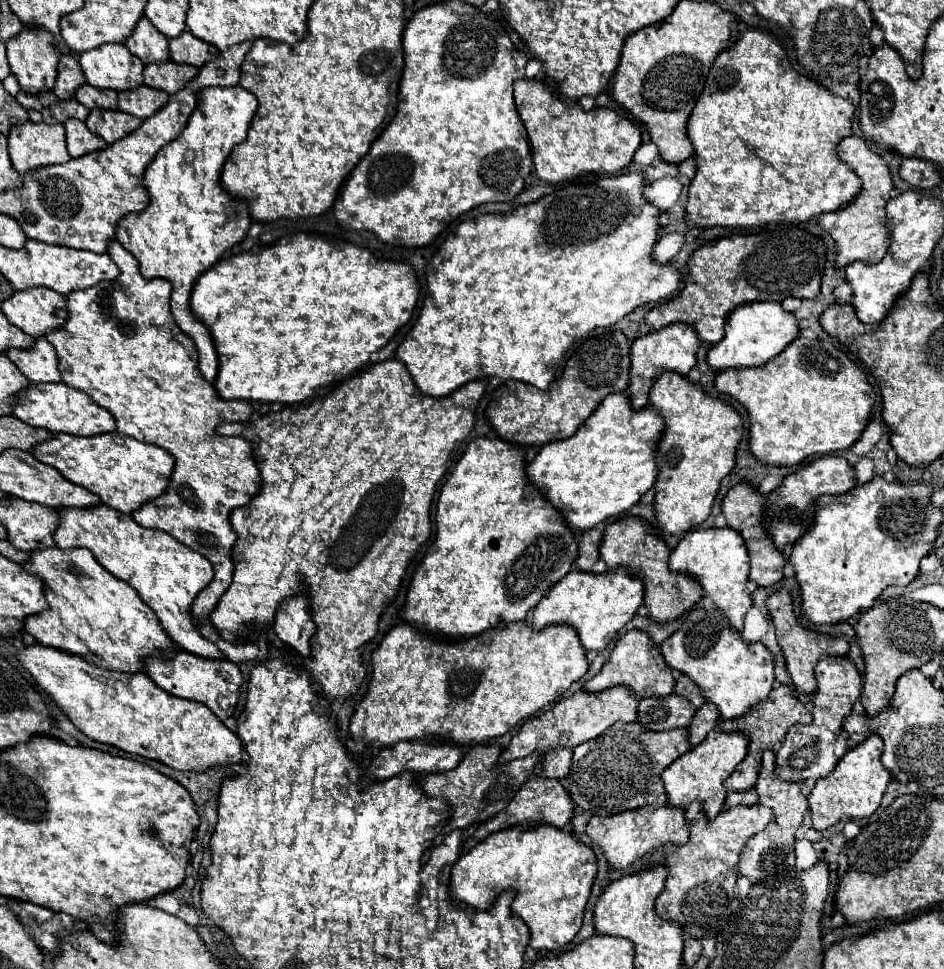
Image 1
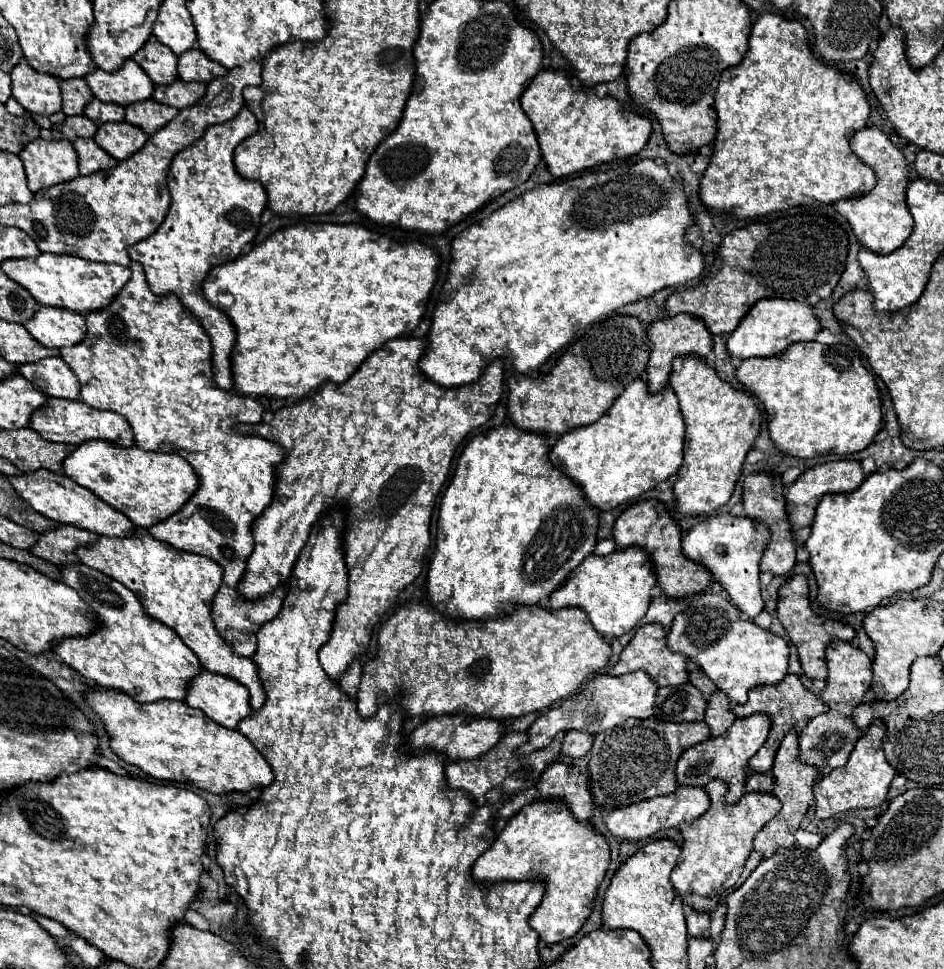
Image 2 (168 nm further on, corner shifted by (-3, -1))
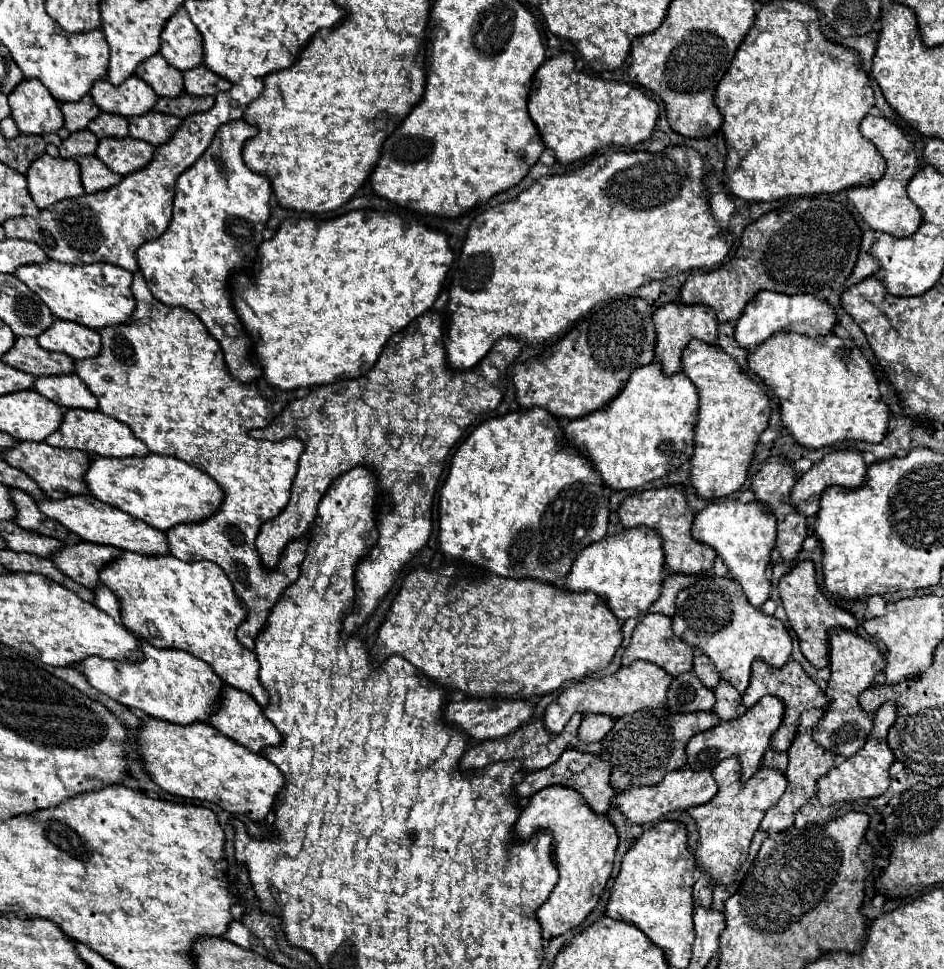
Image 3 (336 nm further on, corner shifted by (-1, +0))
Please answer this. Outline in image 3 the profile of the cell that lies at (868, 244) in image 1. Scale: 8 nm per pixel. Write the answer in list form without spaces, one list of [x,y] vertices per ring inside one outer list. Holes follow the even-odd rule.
[[[866,115],[862,121],[862,135],[866,139],[870,139],[878,151],[882,153],[882,157],[886,159],[886,173],[880,181],[872,183],[872,185],[860,185],[860,187],[852,187],[848,191],[848,199],[854,203],[856,211],[864,217],[864,221],[874,229],[874,231],[882,231],[888,233],[892,237],[908,237],[916,231],[916,227],[920,227],[922,223],[922,213],[920,209],[908,199],[906,187],[910,183],[910,179],[914,177],[914,173],[918,171],[920,163],[918,163],[918,155],[914,151],[914,143],[908,141],[904,129],[888,117],[880,117],[880,115]]]

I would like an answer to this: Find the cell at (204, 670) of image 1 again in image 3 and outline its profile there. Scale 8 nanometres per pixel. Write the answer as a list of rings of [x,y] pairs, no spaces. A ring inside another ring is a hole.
[[[224,687],[224,701],[220,701],[220,711],[216,715],[210,717],[210,725],[214,729],[218,729],[222,735],[234,739],[236,743],[240,743],[242,747],[246,747],[248,751],[254,751],[254,753],[260,753],[262,749],[266,747],[274,747],[274,745],[280,745],[280,733],[278,729],[268,721],[268,717],[264,715],[262,707],[258,703],[254,703],[254,699],[250,699],[250,695],[246,695],[244,691],[238,691],[238,689],[230,689],[230,687]]]

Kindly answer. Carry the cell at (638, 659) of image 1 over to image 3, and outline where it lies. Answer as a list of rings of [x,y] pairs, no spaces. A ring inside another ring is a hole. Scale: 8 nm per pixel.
[[[646,613],[632,633],[632,641],[622,655],[622,665],[630,665],[632,661],[642,659],[642,661],[656,663],[658,667],[668,671],[672,677],[676,677],[684,671],[692,669],[692,657],[694,657],[692,647],[672,633],[672,619],[670,617],[658,615],[658,613]]]

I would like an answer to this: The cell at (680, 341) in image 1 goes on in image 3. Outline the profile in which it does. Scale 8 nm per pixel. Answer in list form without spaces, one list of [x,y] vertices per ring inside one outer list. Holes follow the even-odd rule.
[[[680,301],[676,303],[664,303],[654,313],[654,327],[656,327],[656,357],[664,365],[664,373],[672,375],[680,371],[682,365],[682,351],[690,343],[690,339],[702,339],[706,343],[714,343],[718,335],[718,321],[712,307],[706,305],[684,305]]]

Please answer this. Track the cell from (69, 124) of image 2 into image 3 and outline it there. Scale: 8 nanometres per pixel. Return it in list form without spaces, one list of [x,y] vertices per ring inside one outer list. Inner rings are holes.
[[[84,129],[84,131],[72,133],[66,141],[62,141],[62,145],[58,147],[58,151],[60,151],[62,159],[74,159],[74,161],[78,161],[80,157],[94,155],[96,147],[98,147],[96,135],[90,133],[88,129]]]

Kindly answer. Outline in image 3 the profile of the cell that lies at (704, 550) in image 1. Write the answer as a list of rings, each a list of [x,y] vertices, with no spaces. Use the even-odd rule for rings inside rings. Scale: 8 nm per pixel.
[[[738,499],[712,501],[696,515],[692,523],[692,535],[700,543],[714,547],[754,607],[760,607],[768,599],[770,581],[764,573],[770,565],[770,551],[776,545],[776,517],[772,515],[770,507],[766,507],[766,503],[742,503]]]

